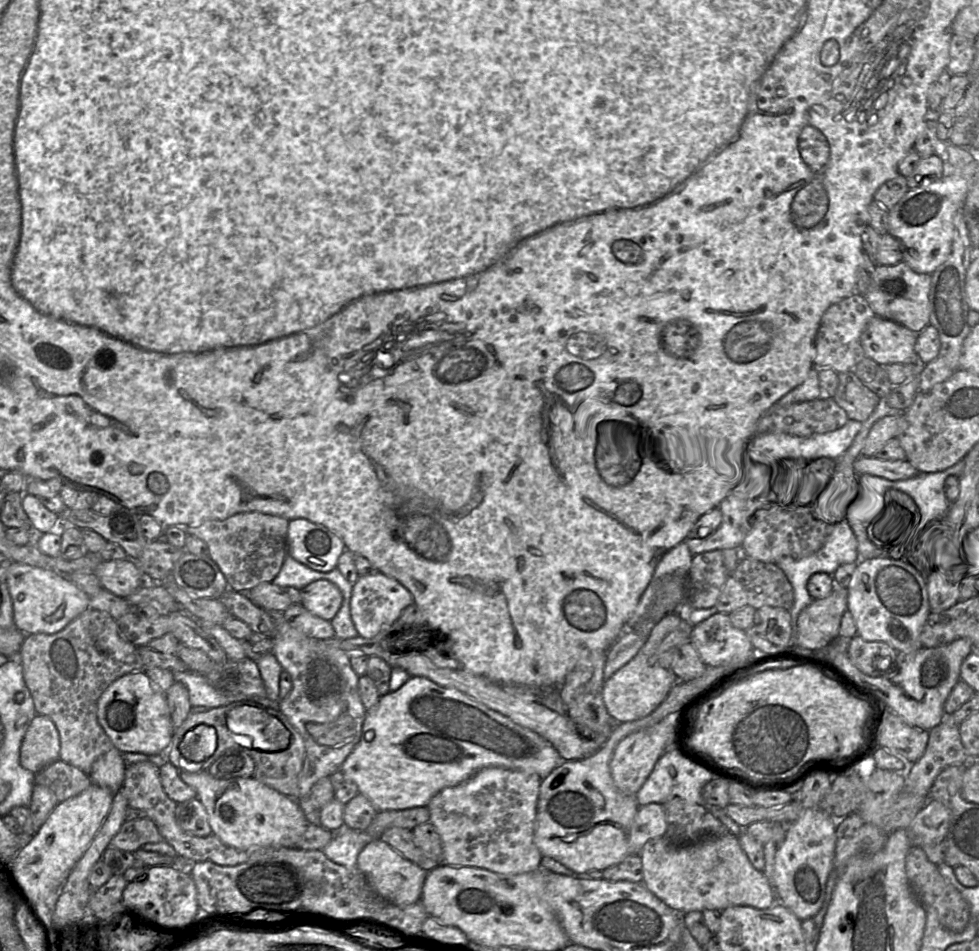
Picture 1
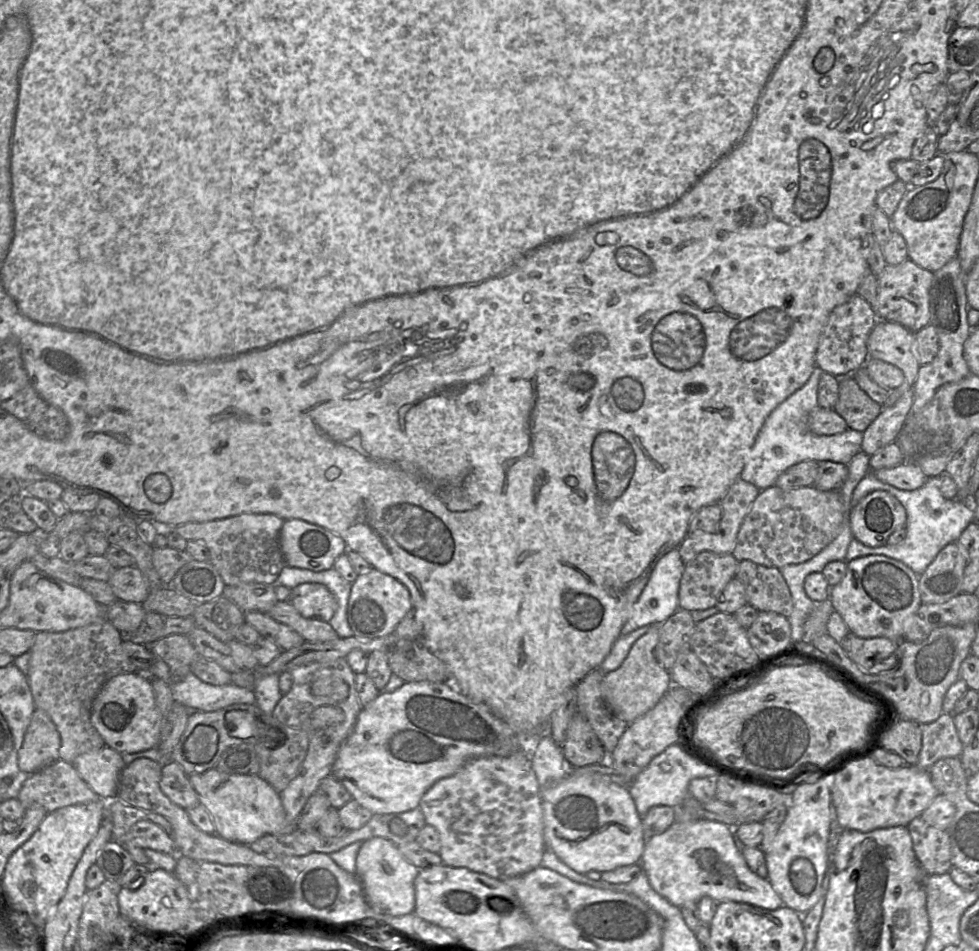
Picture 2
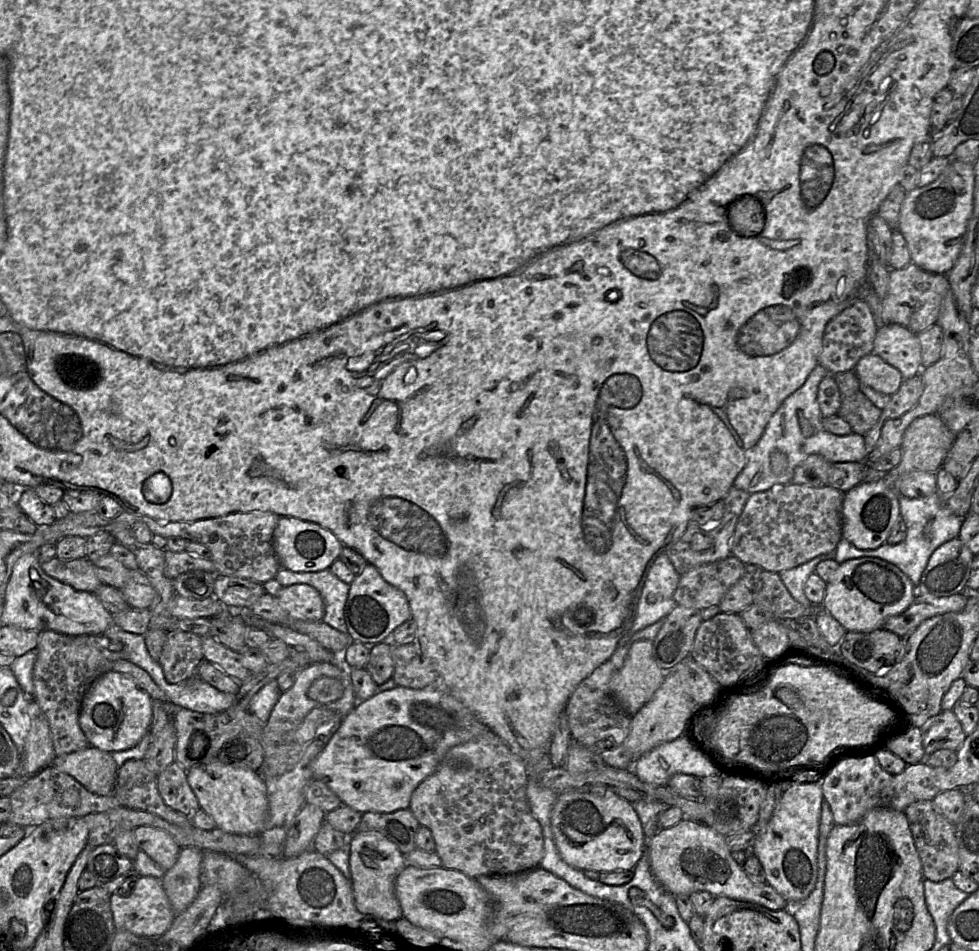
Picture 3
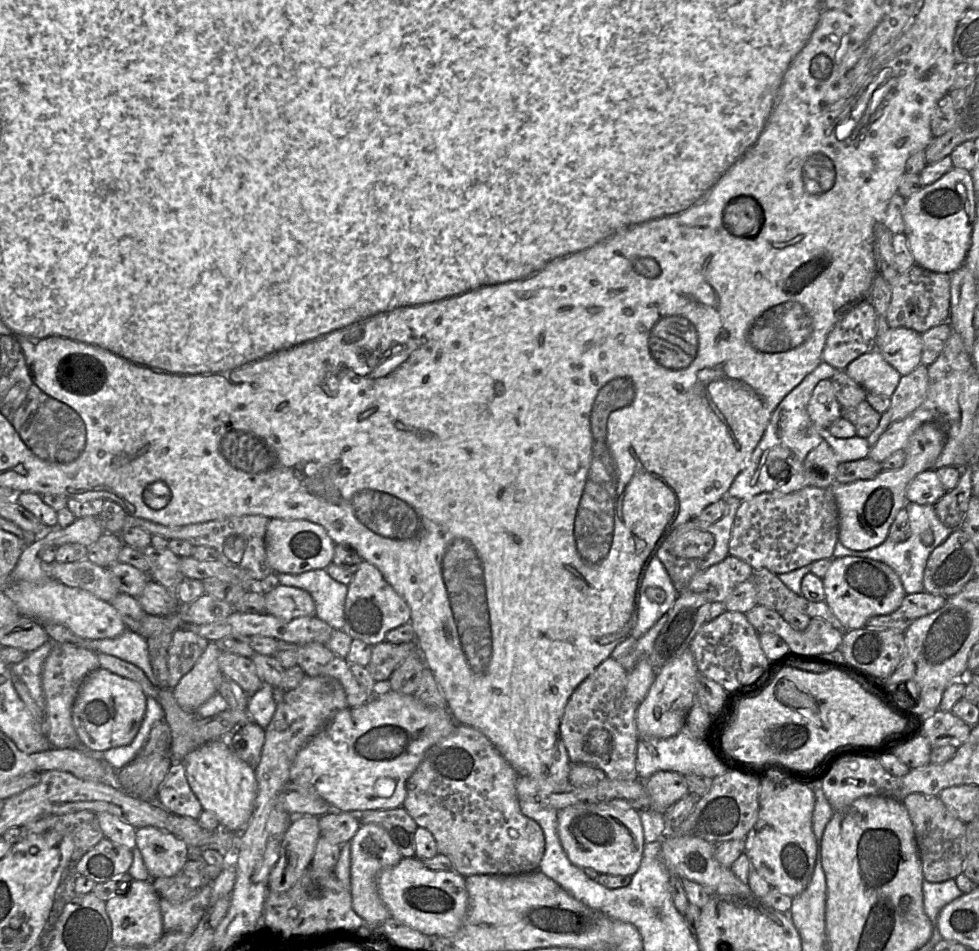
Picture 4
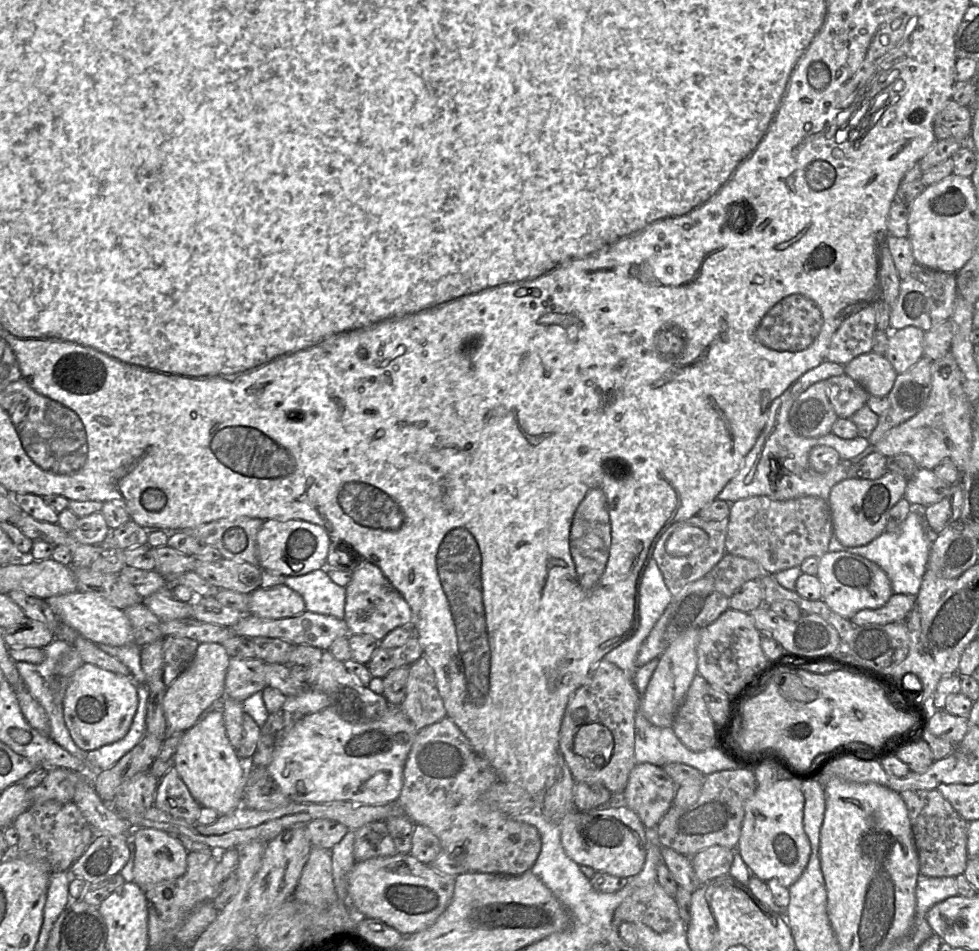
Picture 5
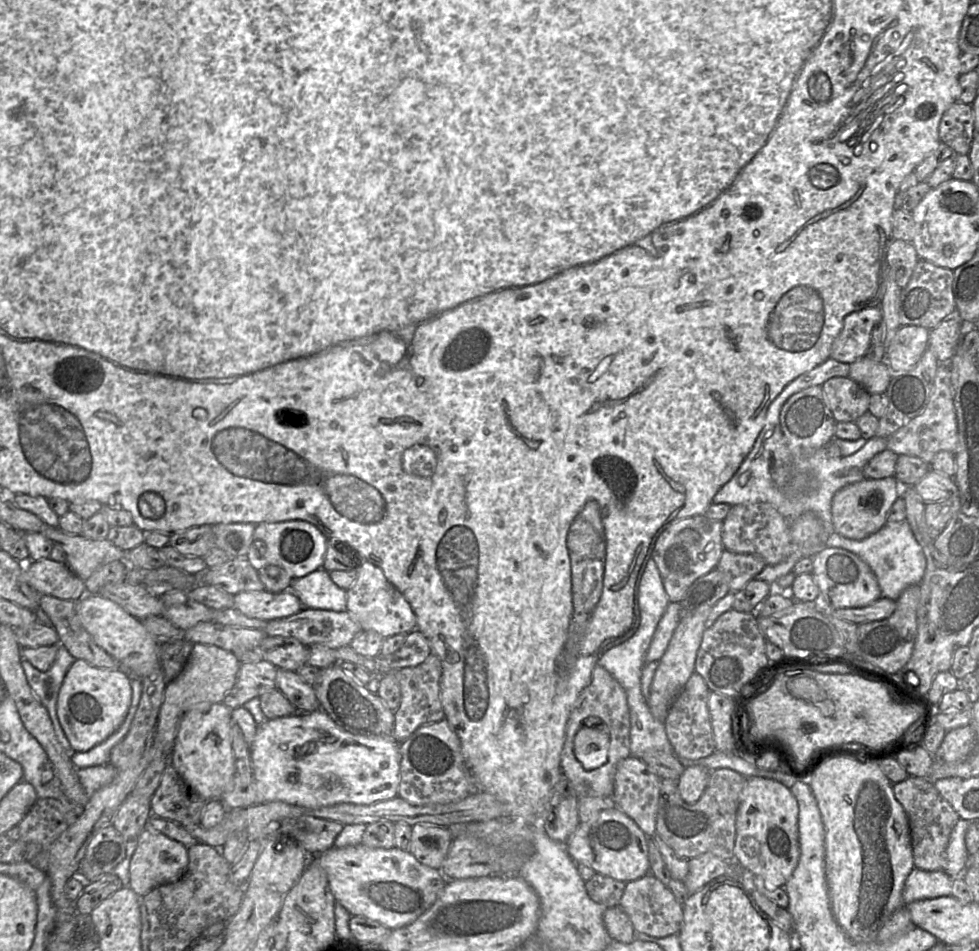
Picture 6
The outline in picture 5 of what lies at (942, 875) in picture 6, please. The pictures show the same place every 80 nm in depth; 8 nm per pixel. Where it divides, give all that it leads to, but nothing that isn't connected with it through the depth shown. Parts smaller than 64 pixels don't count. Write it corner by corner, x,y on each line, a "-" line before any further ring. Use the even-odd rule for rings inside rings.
920,873
916,887
917,916
926,918
931,907
956,895
955,877
927,877

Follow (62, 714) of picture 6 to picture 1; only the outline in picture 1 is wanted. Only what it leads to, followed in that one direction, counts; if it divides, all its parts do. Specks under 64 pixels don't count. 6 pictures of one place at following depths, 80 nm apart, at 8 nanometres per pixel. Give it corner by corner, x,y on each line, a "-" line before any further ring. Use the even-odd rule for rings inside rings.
144,671
128,673
106,688
98,700
97,719
114,747
123,754
166,752
175,731
166,693
153,684

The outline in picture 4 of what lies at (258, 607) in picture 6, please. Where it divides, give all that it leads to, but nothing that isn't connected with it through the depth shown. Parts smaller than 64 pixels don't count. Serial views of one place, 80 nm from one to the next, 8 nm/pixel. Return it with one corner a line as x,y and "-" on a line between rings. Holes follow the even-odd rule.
277,585
264,593
266,614
283,620
302,616
315,616
315,604
311,595
300,588

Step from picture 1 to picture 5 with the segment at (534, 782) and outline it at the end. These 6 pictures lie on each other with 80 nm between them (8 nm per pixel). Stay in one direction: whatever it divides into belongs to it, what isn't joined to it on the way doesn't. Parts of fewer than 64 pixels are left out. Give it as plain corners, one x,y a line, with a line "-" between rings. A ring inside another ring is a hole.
448,717
418,731
403,769
403,784
397,800
415,825
427,826
439,839
443,850
461,847
466,855
466,871
520,875
529,871
541,851
536,827
518,822
481,801
481,795
498,781
491,765
475,753
465,735

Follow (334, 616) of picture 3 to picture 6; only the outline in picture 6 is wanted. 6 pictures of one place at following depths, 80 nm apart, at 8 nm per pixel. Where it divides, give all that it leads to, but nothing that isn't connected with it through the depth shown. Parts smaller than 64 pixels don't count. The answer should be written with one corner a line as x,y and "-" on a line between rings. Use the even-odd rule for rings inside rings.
323,568
292,580
292,590
303,607
342,612
347,610
347,592
339,588

